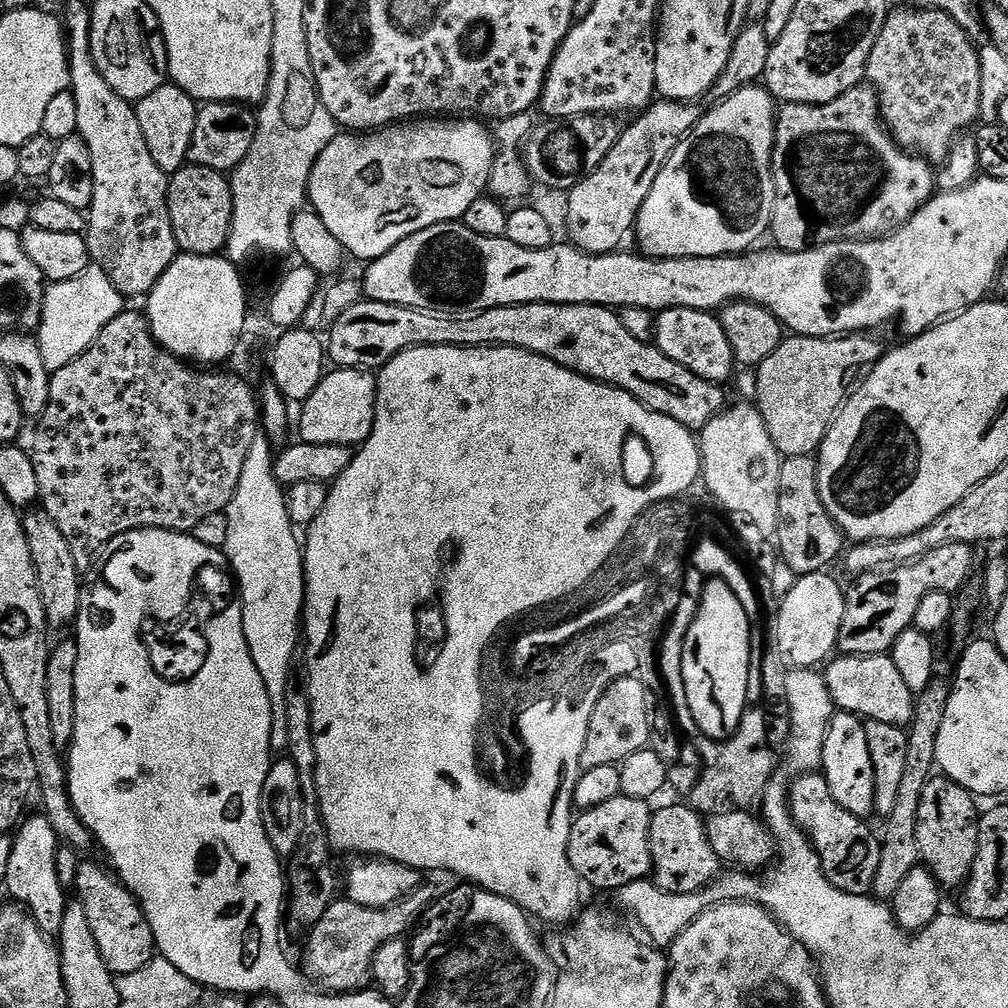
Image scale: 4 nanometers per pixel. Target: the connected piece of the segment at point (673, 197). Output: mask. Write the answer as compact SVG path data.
M749 86L712 107L716 108L709 112L707 109L696 123L696 129L677 146L674 154L670 154L638 214L634 240L640 243L639 251L651 259L681 260L744 254L772 227L776 201L772 151L777 105L767 88Z

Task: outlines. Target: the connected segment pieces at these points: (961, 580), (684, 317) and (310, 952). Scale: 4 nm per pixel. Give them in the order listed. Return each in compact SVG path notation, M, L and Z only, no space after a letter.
M947 544L938 546L938 550L930 550L921 560L910 564L889 566L879 572L867 572L855 581L856 585L846 592L846 614L842 618L839 651L845 656L883 656L891 653L899 636L914 625L914 614L918 614L918 606L922 606L922 598L931 592L959 593L969 583L972 567L976 564L973 545Z
M667 308L657 315L654 343L662 350L662 354L666 354L666 358L678 362L678 366L686 366L686 370L712 384L727 385L727 380L733 379L738 368L730 338L726 336L726 330L722 330L719 315L712 312L699 312L693 308Z
M433 872L417 888L407 896L405 900L394 902L385 908L367 908L358 906L358 902L347 898L337 898L331 906L318 918L318 922L307 933L308 945L304 948L304 964L302 971L309 981L325 980L327 991L333 994L354 992L365 987L364 979L368 980L375 955L380 947L385 946L391 940L399 940L407 937L415 929L421 915L428 911L436 901L457 887L458 878L453 872Z

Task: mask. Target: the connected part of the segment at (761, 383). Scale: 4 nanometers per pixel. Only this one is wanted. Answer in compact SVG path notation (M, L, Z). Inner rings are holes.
M853 332L846 336L797 336L789 335L766 358L766 362L756 365L754 371L757 378L757 396L754 403L762 414L762 422L766 422L766 430L770 430L770 442L779 450L781 457L812 456L819 453L820 444L826 438L830 426L844 406L849 395L848 379L859 368L867 369L883 358L886 345L879 340L879 335L866 332Z

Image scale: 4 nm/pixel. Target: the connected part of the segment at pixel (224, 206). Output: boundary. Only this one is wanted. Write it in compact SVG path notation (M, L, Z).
M185 166L168 182L168 213L177 249L196 256L215 256L228 246L232 229L232 186L222 172Z

